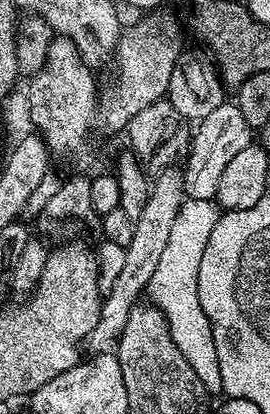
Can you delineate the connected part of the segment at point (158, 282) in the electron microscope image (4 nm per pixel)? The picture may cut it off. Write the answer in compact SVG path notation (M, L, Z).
M184 199L176 222L173 223L173 230L170 231L165 250L155 264L156 270L149 285L150 303L163 312L173 342L189 360L189 365L193 366L198 378L201 378L201 382L211 394L223 391L221 370L217 366L213 330L205 310L202 309L197 282L201 270L201 254L205 254L205 242L209 242L209 234L213 226L217 226L220 215L220 209L214 200Z

